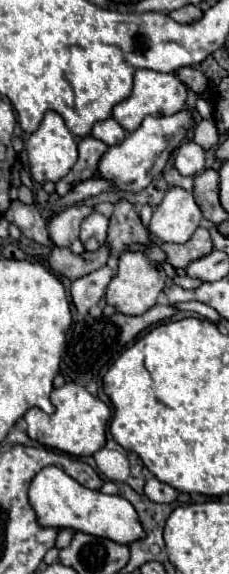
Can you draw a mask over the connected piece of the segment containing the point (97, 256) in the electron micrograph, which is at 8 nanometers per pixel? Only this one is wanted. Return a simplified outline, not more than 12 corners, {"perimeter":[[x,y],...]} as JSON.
{"perimeter":[[53,248],[47,262],[69,280],[107,264],[111,248],[73,254]]}

